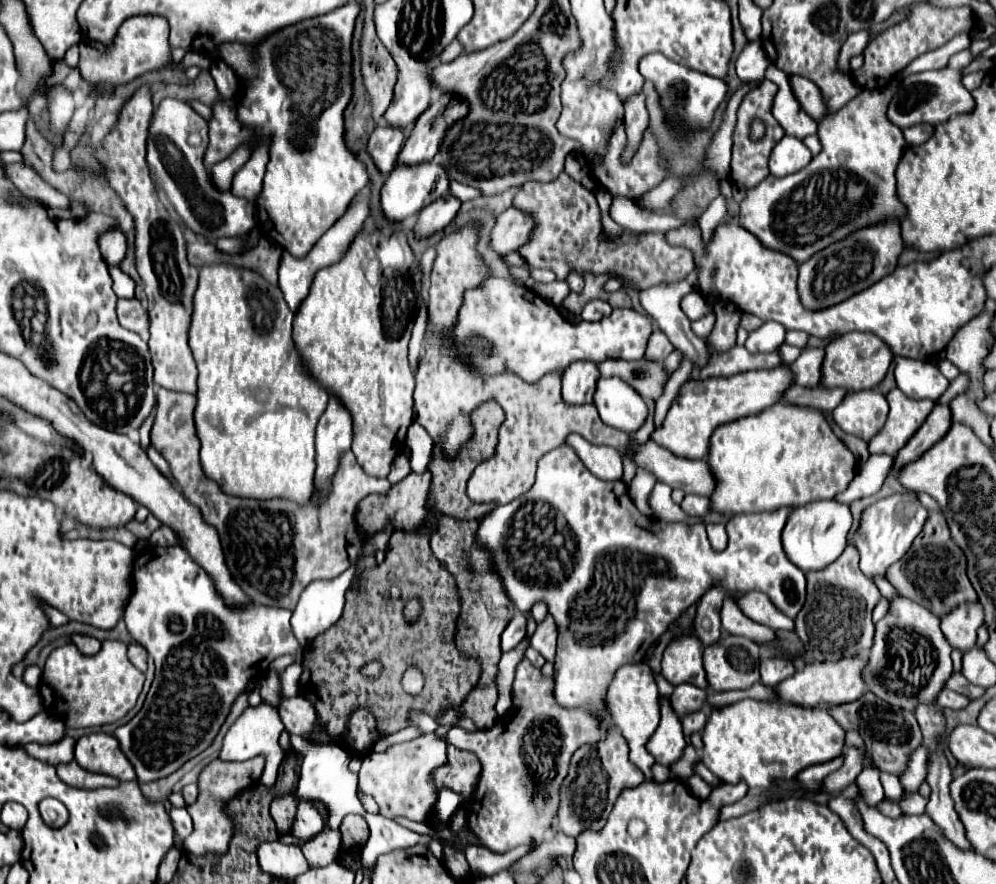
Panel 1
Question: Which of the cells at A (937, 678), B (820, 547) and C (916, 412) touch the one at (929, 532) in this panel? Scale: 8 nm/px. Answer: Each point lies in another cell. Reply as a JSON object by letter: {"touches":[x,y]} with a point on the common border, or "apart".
{"A":{"touches":[920,604]},"B":"apart","C":"apart"}

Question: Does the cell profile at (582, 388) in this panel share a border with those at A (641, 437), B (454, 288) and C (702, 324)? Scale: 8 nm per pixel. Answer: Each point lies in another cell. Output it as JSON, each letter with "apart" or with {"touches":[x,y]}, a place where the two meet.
{"A":"apart","B":{"touches":[563,397]},"C":"apart"}

